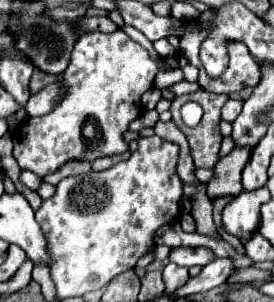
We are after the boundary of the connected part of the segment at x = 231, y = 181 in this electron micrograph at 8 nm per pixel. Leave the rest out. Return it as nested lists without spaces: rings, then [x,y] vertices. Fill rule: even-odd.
[[[233,148],[227,156],[223,156],[217,166],[215,166],[215,178],[207,184],[207,194],[209,198],[217,198],[217,196],[237,196],[243,192],[241,186],[241,172],[245,168],[245,162],[249,162],[249,154],[253,148],[249,150],[237,150]]]

